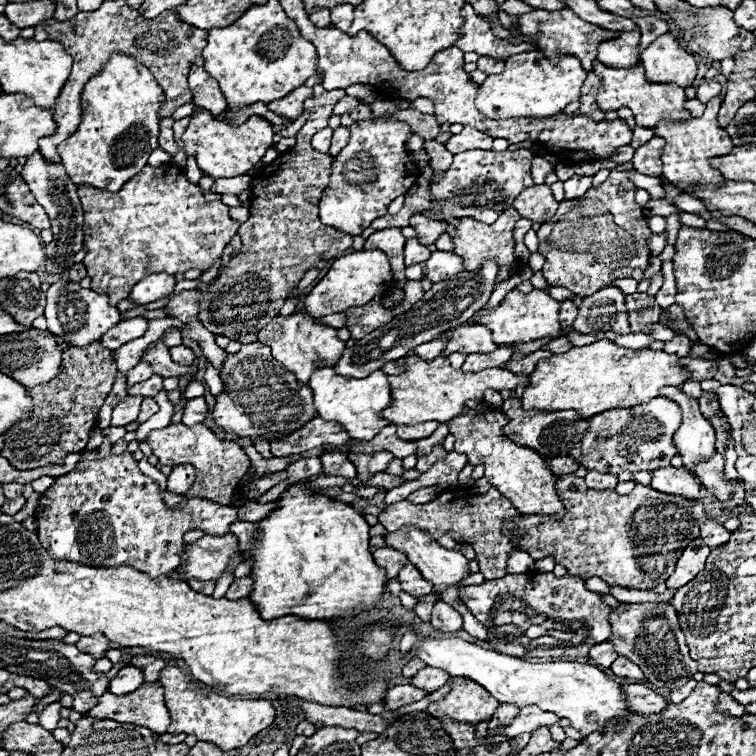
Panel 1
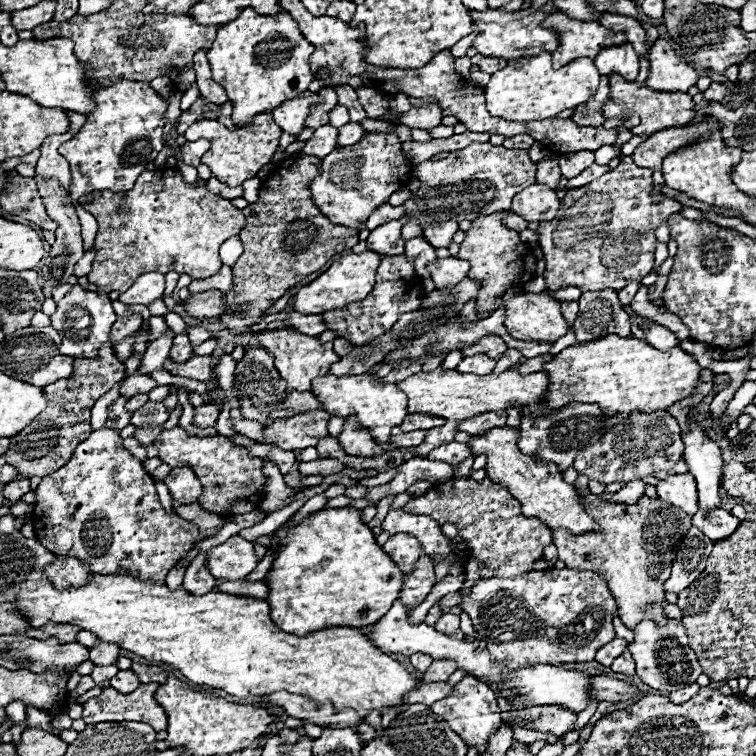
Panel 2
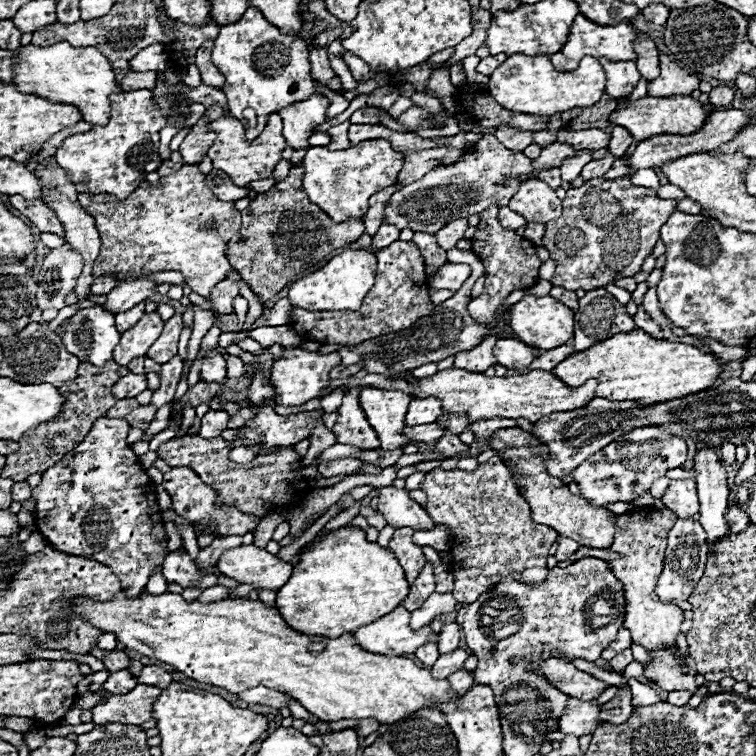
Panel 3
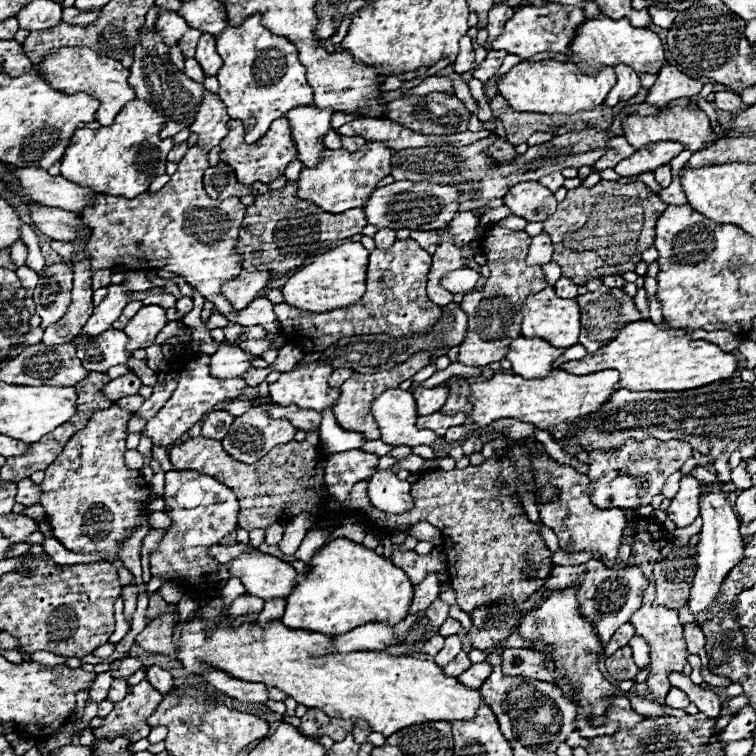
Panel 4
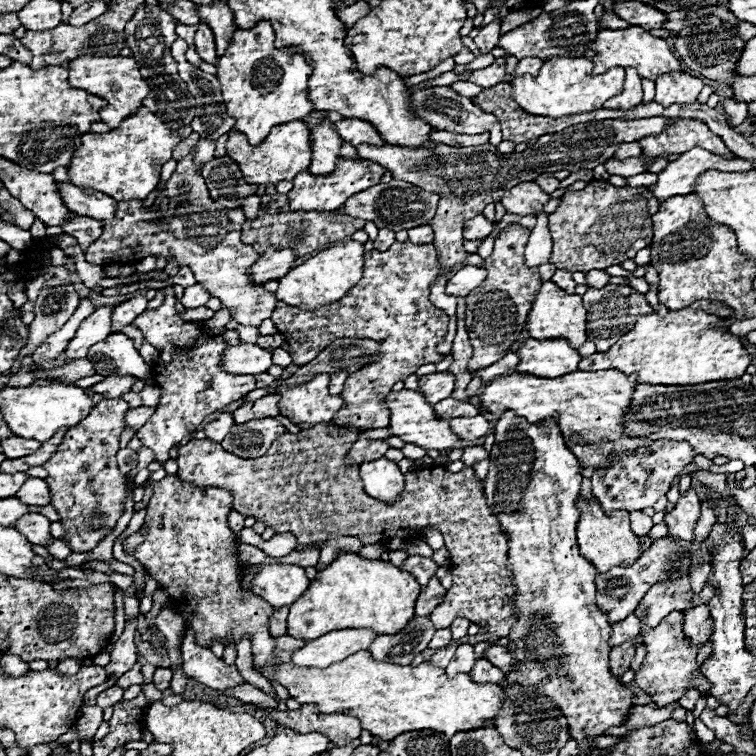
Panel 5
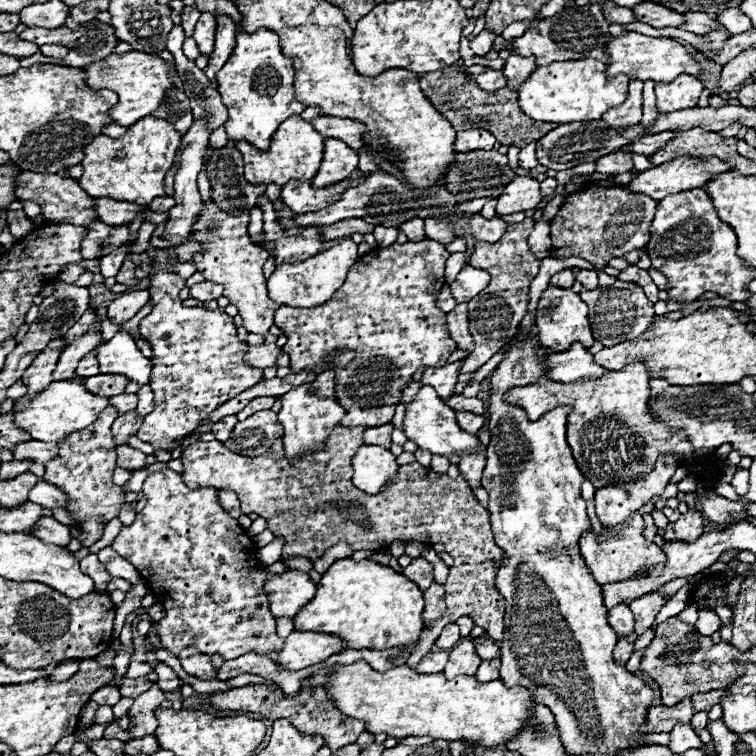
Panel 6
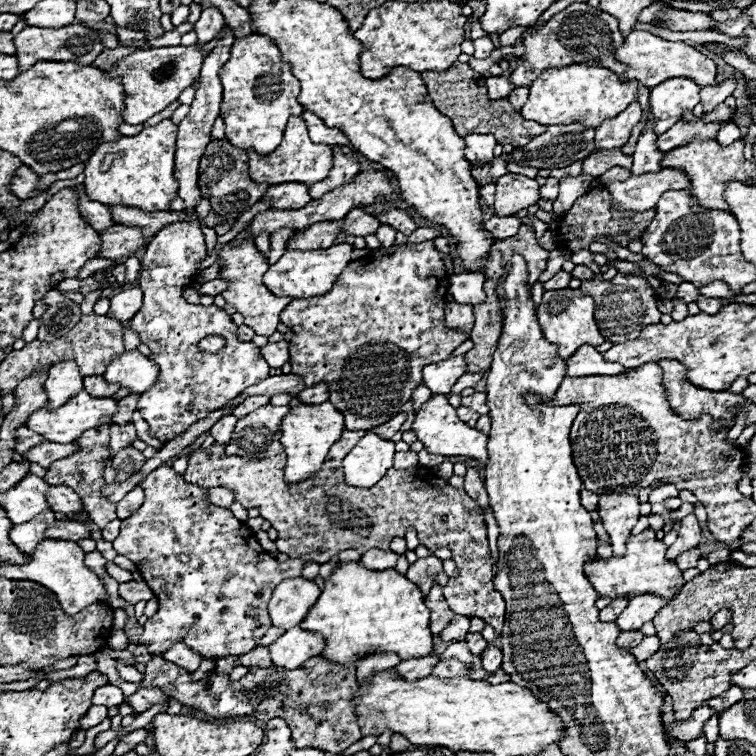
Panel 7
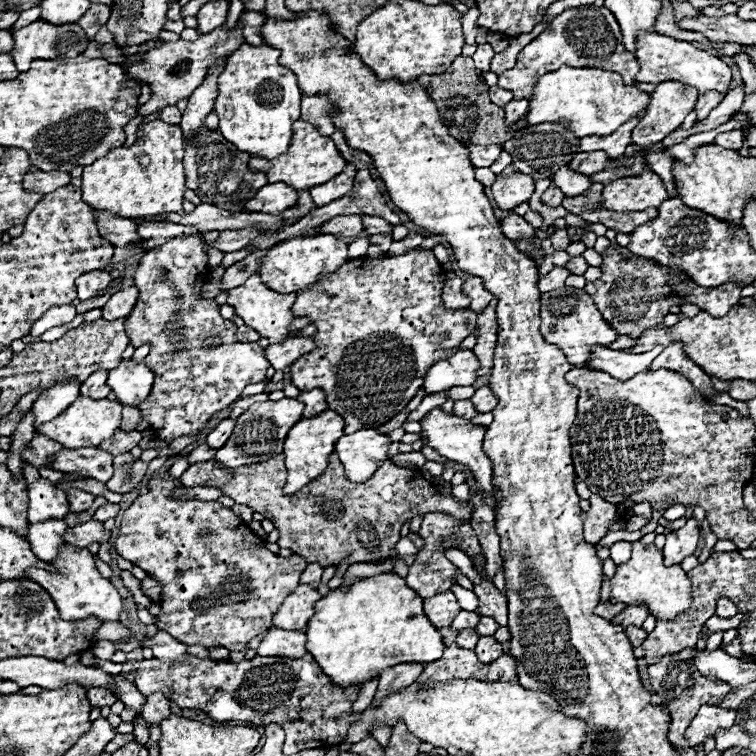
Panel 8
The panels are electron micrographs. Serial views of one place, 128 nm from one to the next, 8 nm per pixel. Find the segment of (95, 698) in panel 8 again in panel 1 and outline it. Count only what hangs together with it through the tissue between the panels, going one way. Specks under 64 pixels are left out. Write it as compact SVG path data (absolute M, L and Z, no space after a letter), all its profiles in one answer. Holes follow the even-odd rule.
M132 664L124 666L110 682L110 692L114 692L116 696L124 696L124 694L130 694L134 692L140 684L144 682L144 676L142 676L142 670L140 668L134 668Z

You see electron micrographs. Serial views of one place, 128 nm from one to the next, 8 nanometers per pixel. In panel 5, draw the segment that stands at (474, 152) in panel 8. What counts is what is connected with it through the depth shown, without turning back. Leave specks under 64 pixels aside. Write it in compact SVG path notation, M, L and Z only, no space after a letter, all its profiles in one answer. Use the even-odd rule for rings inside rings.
M432 132L430 134L430 140L434 144L448 144L448 146L476 146L476 144L484 144L488 142L490 134L484 132L484 134L452 134L452 132Z

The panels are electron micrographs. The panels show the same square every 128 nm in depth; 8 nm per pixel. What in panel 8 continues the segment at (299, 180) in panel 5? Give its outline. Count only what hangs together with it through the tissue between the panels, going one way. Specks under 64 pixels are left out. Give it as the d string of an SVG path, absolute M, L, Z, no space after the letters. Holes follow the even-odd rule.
M266 184L256 192L252 200L246 202L248 212L274 212L280 214L286 208L296 206L298 202L298 190L290 188L286 184Z

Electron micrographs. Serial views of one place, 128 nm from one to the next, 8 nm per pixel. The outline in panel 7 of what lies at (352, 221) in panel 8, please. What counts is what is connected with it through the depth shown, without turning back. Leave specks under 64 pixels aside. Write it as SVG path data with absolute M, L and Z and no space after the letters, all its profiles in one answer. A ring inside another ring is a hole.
M318 222L312 224L306 232L294 234L288 240L286 250L290 248L300 248L300 250L322 250L334 244L336 236L340 234L340 222Z

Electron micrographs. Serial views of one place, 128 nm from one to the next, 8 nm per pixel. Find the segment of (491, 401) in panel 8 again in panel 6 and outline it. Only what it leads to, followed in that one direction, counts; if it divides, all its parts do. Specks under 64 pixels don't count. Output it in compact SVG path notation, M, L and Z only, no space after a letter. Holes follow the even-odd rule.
M462 394L452 396L450 400L446 400L446 404L450 408L454 408L454 412L474 412L474 414L484 414L486 412L482 400L478 400L478 398L466 398Z

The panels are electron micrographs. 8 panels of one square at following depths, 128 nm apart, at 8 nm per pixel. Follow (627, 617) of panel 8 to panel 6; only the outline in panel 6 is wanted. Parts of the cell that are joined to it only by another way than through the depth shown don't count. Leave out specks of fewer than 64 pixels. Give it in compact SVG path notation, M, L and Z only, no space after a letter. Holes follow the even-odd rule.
M652 592L652 594L646 594L646 596L636 598L636 600L630 604L630 610L634 612L634 618L636 618L634 632L636 632L638 636L644 634L648 628L654 626L656 614L666 606L666 602L668 602L668 600L664 600L664 594Z

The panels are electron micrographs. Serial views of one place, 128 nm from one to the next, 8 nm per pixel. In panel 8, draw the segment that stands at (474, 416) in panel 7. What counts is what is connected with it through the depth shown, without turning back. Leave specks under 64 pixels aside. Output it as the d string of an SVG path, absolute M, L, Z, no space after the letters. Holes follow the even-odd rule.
M456 400L456 404L454 404L454 414L462 416L462 418L466 418L466 420L472 420L478 412L476 412L476 408L474 408L474 404L472 404L470 400Z

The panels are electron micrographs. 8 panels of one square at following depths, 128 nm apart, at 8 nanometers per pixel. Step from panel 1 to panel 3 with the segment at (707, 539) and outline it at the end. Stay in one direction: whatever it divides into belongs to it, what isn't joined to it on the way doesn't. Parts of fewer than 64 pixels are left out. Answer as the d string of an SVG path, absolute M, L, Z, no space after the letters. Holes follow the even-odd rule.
M730 508L730 512L726 512L726 520L730 520L730 524L728 524L730 534L742 532L750 524L750 520L742 508Z

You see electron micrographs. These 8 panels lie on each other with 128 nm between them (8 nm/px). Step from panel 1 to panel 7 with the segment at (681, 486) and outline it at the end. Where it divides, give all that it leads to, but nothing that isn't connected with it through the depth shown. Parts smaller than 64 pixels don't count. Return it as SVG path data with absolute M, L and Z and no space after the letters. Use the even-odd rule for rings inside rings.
M688 514L686 518L680 520L678 538L676 538L676 542L672 546L668 546L666 558L674 560L678 554L696 548L698 544L700 544L700 526L698 526L698 520L696 520L694 514Z

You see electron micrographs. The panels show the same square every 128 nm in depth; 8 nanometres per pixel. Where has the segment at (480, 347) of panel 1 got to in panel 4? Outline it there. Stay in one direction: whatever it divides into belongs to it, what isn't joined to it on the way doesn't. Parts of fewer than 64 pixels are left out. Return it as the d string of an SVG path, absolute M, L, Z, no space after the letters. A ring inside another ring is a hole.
M518 338L510 344L506 360L512 362L512 370L522 378L544 378L552 370L552 362L562 354L562 348L554 348L540 338Z

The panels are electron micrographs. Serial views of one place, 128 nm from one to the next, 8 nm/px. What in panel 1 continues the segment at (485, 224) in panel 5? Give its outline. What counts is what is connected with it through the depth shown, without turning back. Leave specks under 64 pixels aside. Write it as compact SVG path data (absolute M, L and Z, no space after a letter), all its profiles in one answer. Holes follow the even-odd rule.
M412 216L410 218L410 226L416 230L416 238L420 244L434 244L436 238L444 232L446 222L438 222L438 220L430 220L426 216Z

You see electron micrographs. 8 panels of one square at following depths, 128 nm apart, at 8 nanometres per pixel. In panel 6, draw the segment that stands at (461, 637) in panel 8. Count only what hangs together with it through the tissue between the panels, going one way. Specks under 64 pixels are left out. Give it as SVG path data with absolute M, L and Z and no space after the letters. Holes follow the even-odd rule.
M474 638L472 640L476 644L476 652L482 660L494 660L500 658L500 648L494 644L494 640L490 638Z

